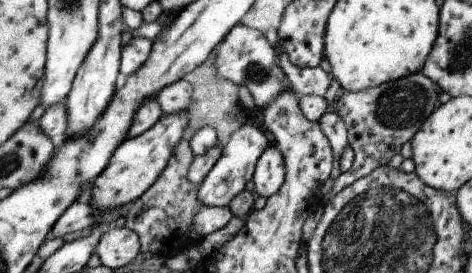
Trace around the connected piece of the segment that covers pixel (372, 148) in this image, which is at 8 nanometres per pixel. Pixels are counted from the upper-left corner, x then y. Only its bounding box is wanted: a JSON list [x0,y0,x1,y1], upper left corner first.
[321,72,440,206]

